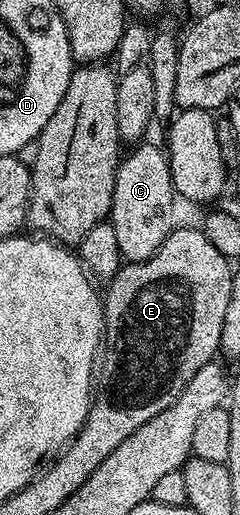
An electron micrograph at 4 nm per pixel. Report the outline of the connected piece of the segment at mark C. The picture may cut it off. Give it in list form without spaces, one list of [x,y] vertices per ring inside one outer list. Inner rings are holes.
[[[148,142],[133,146],[133,150],[121,158],[115,173],[114,196],[111,198],[111,213],[108,218],[118,236],[120,258],[130,263],[141,263],[154,257],[175,224],[176,194],[172,190],[167,154]]]

